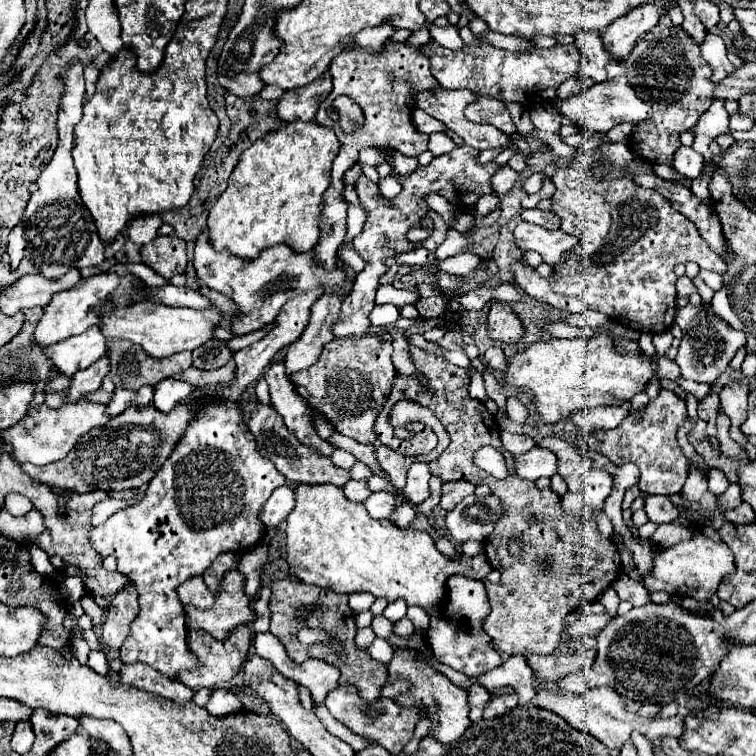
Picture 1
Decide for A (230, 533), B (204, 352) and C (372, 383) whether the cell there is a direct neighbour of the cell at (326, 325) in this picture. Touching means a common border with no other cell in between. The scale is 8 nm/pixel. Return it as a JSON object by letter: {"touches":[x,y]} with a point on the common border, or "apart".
{"A":{"touches":[308,321]},"B":"apart","C":{"touches":[317,358]}}

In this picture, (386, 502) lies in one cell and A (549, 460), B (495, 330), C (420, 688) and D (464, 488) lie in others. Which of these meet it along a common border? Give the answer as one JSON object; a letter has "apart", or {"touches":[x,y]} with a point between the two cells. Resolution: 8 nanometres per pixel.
{"A":"apart","B":"apart","C":"apart","D":"apart"}

